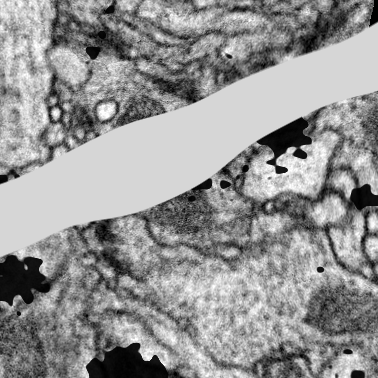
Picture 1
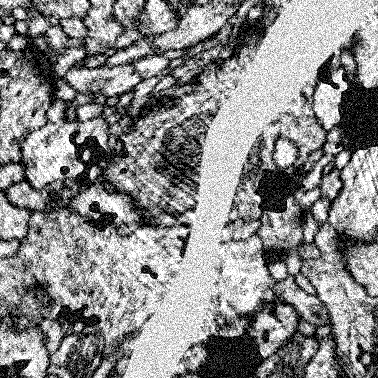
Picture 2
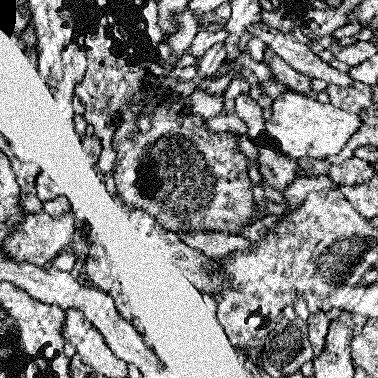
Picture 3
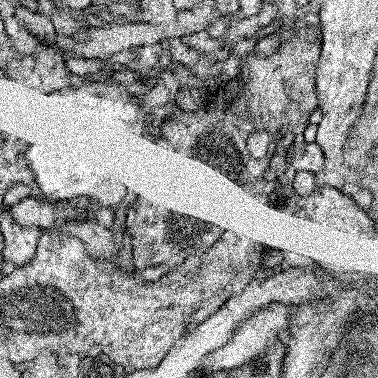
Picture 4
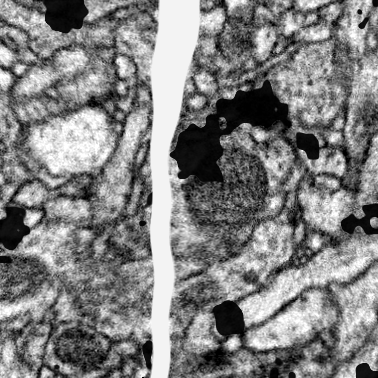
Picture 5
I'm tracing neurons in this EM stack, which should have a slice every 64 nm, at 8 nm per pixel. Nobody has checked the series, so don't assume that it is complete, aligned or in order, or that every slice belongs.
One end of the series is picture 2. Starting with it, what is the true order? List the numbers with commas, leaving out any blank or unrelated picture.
2, 1, 4, 3, 5

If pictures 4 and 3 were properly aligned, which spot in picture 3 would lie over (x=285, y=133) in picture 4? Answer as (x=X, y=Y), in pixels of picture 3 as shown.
(x=104, y=123)

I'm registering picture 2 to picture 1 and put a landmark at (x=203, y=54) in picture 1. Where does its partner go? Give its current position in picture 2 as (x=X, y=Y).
(x=158, y=74)

